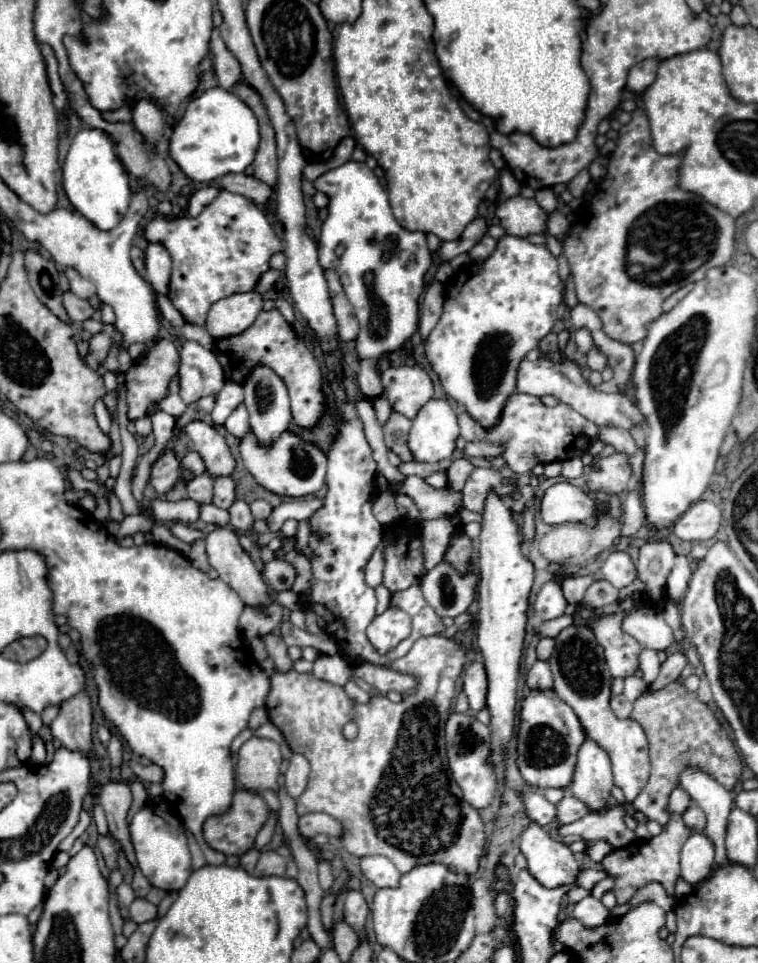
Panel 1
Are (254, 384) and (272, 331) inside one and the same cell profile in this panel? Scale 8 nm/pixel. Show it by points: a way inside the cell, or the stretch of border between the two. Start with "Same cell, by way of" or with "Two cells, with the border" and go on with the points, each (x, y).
Two cells, with the border (242, 383), (245, 382), (251, 369), (254, 369), (257, 365), (263, 364), (271, 367), (287, 386), (292, 421)

